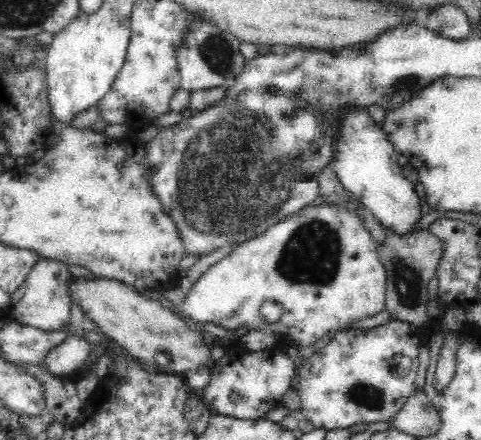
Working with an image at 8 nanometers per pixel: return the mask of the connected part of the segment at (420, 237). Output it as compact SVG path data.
M422 229L403 235L388 234L386 240L376 247L386 269L386 311L393 320L414 324L416 328L424 325L429 320L426 310L428 283L435 275L438 260L442 258L444 242L428 229Z

